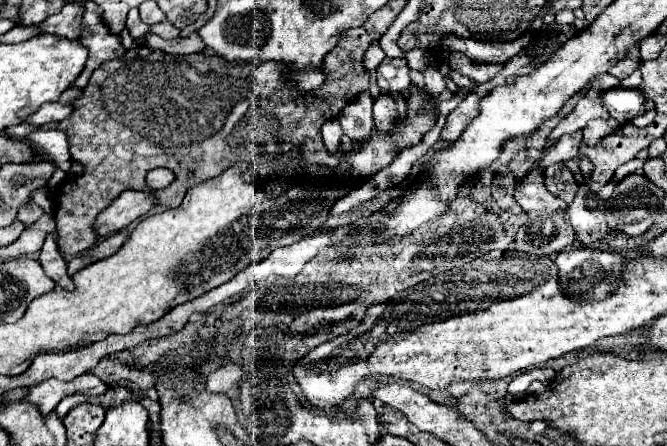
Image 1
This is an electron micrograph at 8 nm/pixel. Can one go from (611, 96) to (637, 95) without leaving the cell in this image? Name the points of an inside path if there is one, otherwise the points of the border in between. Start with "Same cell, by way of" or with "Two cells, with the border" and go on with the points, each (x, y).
Same cell, by way of (624, 100)

